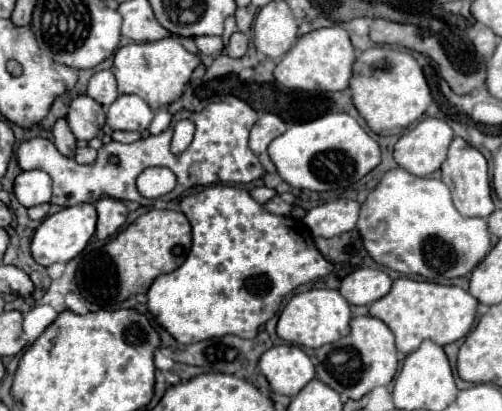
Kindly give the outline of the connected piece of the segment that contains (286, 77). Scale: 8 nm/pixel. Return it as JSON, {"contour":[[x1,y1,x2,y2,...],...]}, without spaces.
{"contour":[[339,25,323,27,299,37,295,47,277,63,275,79,277,83,289,89,345,91,353,75,353,63,355,63,355,49,351,45,349,33]]}

